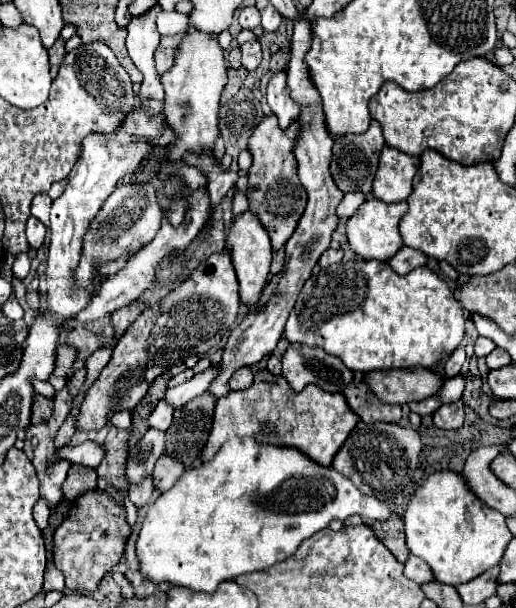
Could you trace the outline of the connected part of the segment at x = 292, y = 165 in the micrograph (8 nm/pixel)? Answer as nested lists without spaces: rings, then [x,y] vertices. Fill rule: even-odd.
[[[265,116],[261,124],[255,128],[253,136],[249,138],[249,152],[253,156],[253,166],[249,168],[249,210],[259,216],[261,224],[271,236],[273,250],[281,250],[287,244],[287,238],[295,232],[299,218],[303,216],[307,194],[297,178],[297,160],[293,156],[293,142],[297,138],[297,124],[293,122],[285,132],[279,128],[277,118]]]

